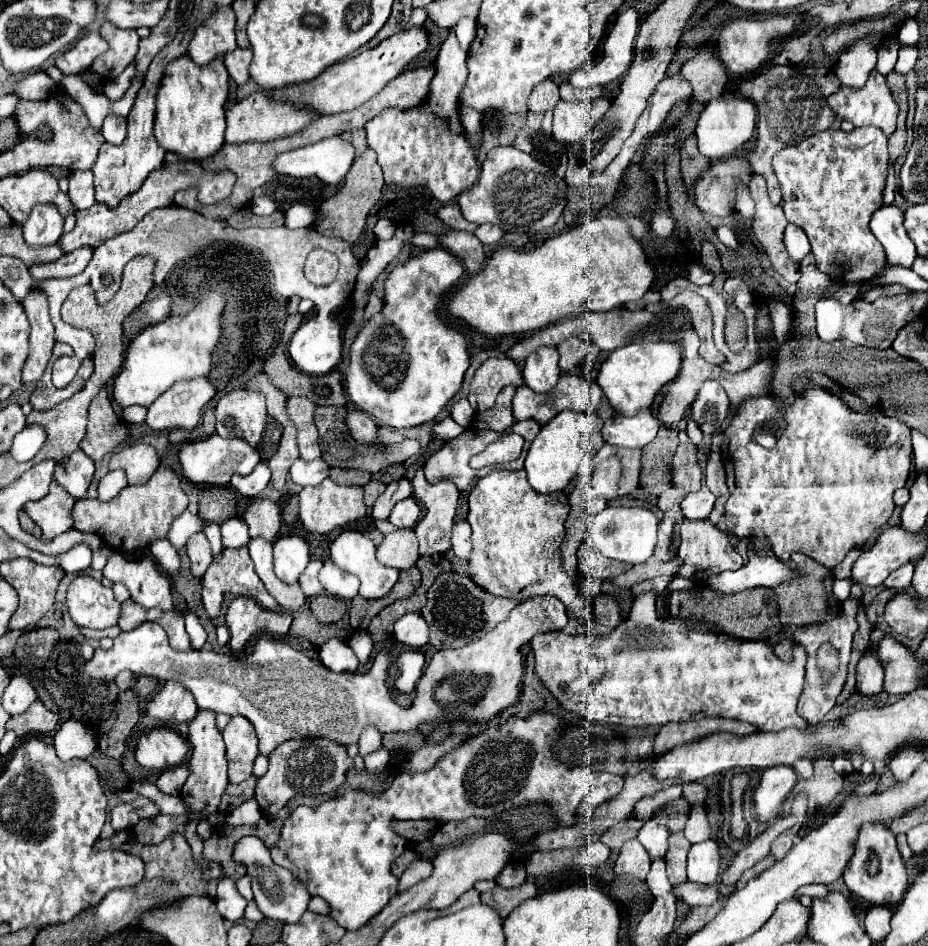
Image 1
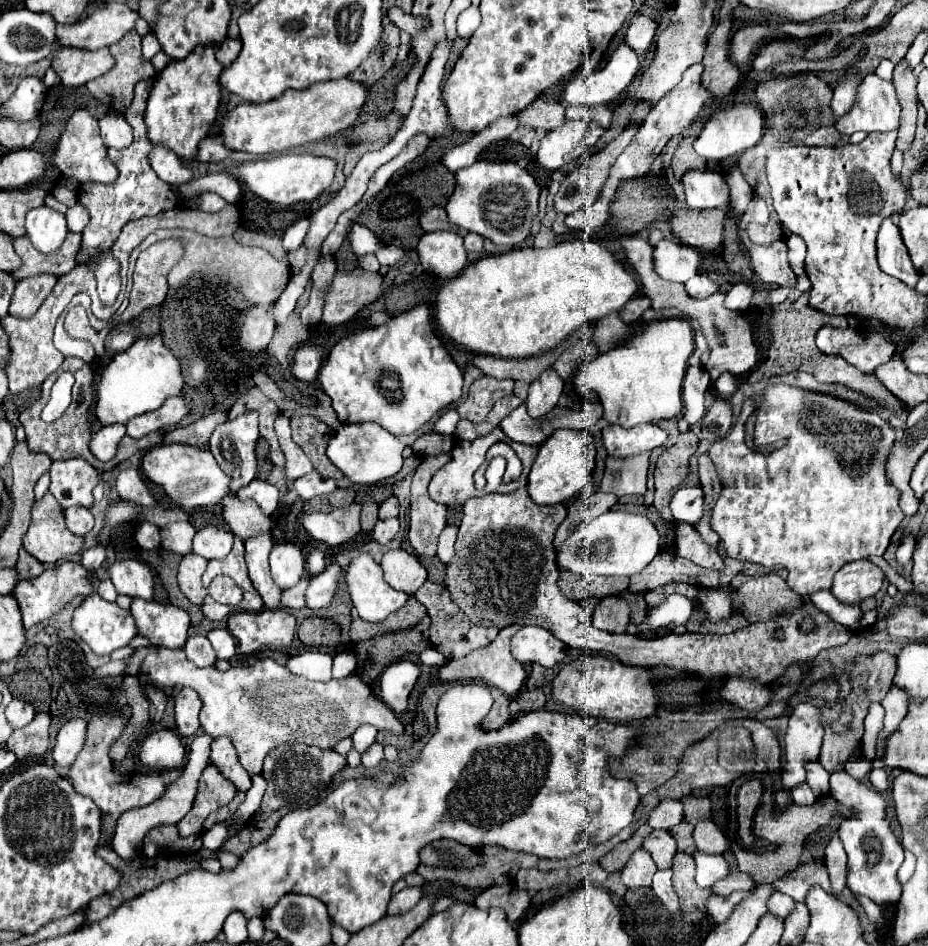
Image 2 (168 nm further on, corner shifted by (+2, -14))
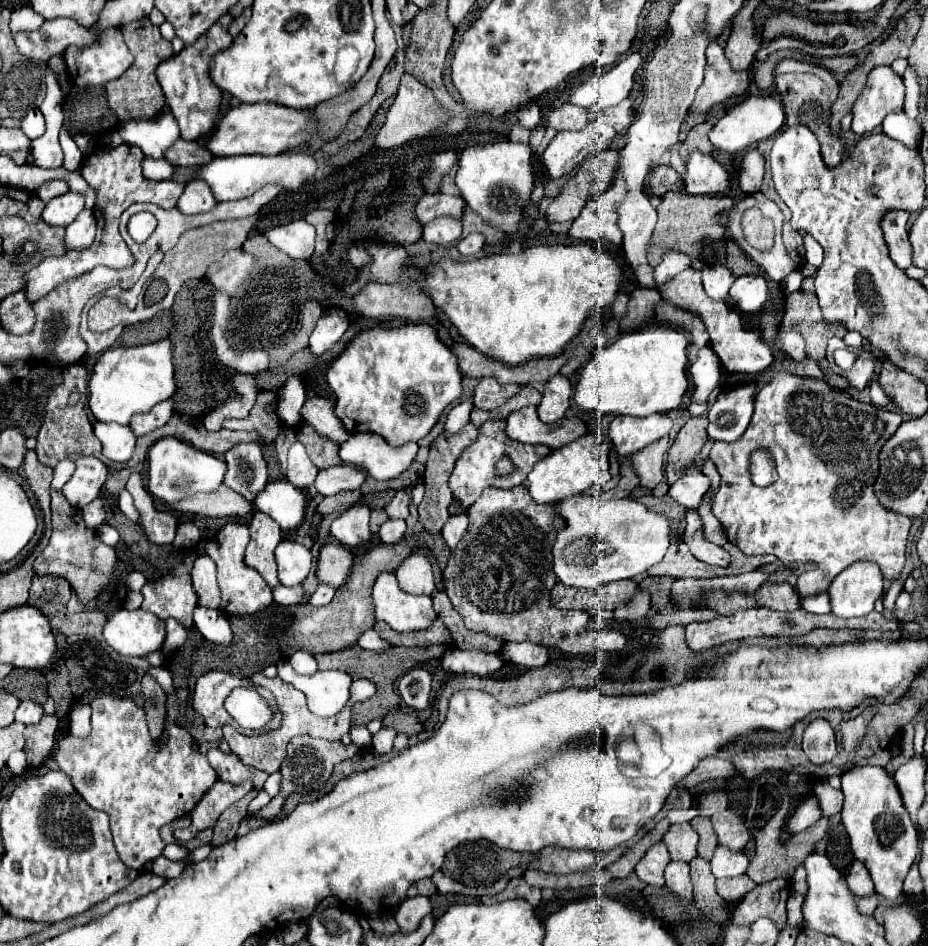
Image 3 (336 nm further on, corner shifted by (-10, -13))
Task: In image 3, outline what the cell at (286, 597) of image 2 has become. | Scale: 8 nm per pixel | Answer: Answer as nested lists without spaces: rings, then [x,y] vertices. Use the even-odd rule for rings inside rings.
[[[279,585],[273,589],[273,597],[275,597],[275,603],[291,607],[291,605],[299,605],[305,599],[305,589],[301,585],[295,585],[295,587]]]

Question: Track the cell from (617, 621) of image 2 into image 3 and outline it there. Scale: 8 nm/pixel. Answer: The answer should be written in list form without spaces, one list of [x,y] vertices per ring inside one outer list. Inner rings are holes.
[[[637,591],[637,595],[625,603],[625,605],[619,605],[615,609],[615,619],[619,621],[639,621],[647,615],[649,611],[649,593],[647,591]]]

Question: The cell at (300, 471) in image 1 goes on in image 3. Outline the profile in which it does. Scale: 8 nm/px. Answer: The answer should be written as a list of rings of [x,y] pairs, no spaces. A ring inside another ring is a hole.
[[[335,465],[331,469],[319,471],[315,479],[315,489],[321,495],[335,495],[347,489],[359,489],[365,479],[365,473],[351,465]]]

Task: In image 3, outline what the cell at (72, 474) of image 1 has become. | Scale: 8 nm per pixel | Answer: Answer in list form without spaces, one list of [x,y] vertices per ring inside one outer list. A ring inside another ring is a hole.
[[[79,457],[75,461],[75,473],[63,485],[61,493],[67,497],[71,505],[81,509],[101,495],[107,473],[109,473],[109,467],[101,459]]]

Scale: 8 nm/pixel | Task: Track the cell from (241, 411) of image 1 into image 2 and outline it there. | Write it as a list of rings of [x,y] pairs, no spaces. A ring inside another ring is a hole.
[[[257,412],[241,414],[235,420],[227,420],[225,424],[217,426],[209,440],[209,450],[215,456],[221,470],[231,476],[231,494],[237,494],[239,488],[247,486],[255,478],[257,470],[257,458],[255,458],[255,446],[259,440],[259,426],[257,426]]]

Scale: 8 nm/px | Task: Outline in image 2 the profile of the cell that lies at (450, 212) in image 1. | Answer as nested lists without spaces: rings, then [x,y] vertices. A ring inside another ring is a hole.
[[[441,206],[427,208],[427,210],[419,216],[419,224],[421,224],[421,228],[423,228],[425,232],[435,232],[435,230],[445,228],[445,230],[455,230],[455,232],[459,232],[461,236],[467,234],[467,230],[457,228],[457,226],[453,226],[453,224],[449,222],[447,212],[445,212],[445,208],[441,208]]]

